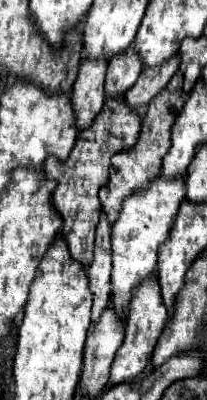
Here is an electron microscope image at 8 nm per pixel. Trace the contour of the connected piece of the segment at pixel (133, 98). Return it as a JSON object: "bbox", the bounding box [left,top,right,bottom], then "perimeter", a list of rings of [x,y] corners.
{"bbox":[124,55,180,111],"perimeter":[[[180,55],[172,57],[172,61],[168,61],[168,65],[160,65],[160,69],[144,69],[140,73],[136,85],[132,89],[128,89],[128,93],[124,97],[126,105],[136,111],[144,111],[150,105],[150,101],[174,77],[174,73],[178,71],[178,63],[180,63]]]}

